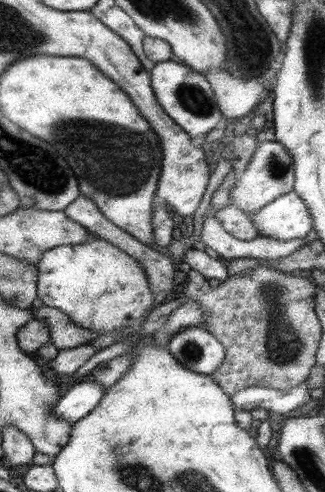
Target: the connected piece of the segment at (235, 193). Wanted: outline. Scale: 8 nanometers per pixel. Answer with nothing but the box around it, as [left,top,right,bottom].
[229,138,295,214]

